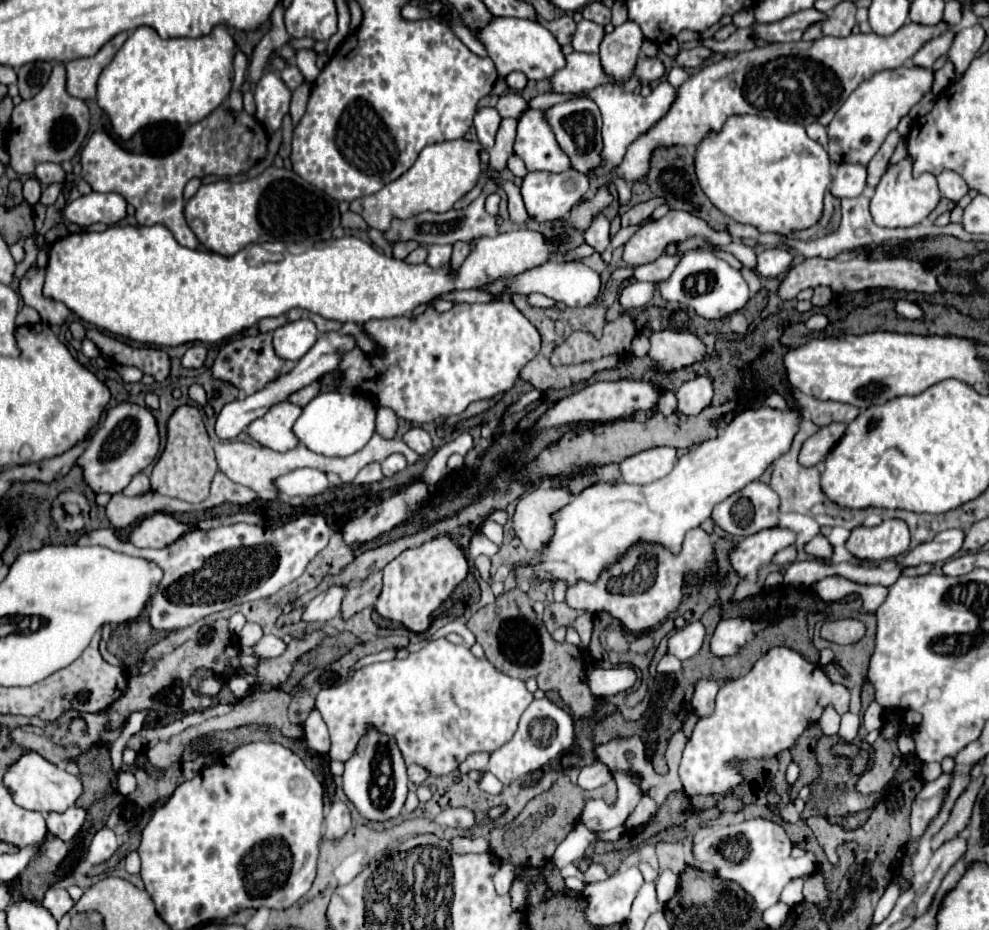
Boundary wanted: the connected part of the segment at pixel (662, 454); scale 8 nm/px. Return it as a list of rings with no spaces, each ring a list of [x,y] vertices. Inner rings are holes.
[[[652,448],[620,462],[622,480],[628,484],[648,484],[664,478],[676,462],[676,448]]]

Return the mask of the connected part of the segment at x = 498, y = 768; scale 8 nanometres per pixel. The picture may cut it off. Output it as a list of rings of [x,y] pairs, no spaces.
[[[548,698],[542,700],[534,700],[526,712],[520,718],[518,730],[512,736],[512,740],[508,744],[504,744],[502,748],[498,748],[488,762],[488,770],[502,780],[504,786],[508,786],[510,782],[514,782],[518,776],[530,774],[538,768],[542,768],[544,764],[548,764],[552,758],[556,758],[558,754],[566,752],[572,748],[576,740],[576,732],[574,732],[574,720],[572,716],[562,710],[560,706],[552,704]]]

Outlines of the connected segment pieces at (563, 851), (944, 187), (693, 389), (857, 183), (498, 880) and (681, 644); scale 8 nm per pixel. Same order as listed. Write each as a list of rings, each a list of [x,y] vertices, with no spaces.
[[[578,822],[576,828],[566,836],[566,840],[556,848],[556,854],[552,858],[556,868],[564,868],[564,866],[580,860],[584,856],[584,852],[598,840],[598,834],[600,832],[594,832],[586,824]]]
[[[944,170],[942,174],[936,176],[936,180],[938,180],[938,188],[940,188],[942,196],[952,202],[958,202],[964,194],[968,194],[968,186],[962,180],[962,176],[952,170]]]
[[[704,376],[688,380],[676,390],[676,398],[680,414],[698,416],[712,402],[712,382]]]
[[[840,164],[832,180],[830,192],[836,198],[860,196],[866,188],[866,178],[868,178],[868,170],[864,164]]]
[[[501,862],[499,870],[492,878],[496,892],[498,892],[500,896],[508,894],[514,878],[516,878],[516,868],[514,868],[514,865],[510,862]]]
[[[692,622],[686,624],[684,628],[680,628],[670,640],[668,640],[668,652],[674,654],[680,660],[686,660],[690,656],[694,656],[700,646],[702,646],[706,630],[700,622]]]

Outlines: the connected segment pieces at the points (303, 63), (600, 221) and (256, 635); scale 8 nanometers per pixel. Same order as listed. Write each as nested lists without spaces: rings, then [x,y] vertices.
[[[298,50],[296,60],[298,60],[296,64],[298,64],[300,72],[304,74],[304,80],[312,84],[316,80],[316,76],[320,74],[320,70],[316,66],[316,52],[314,50]]]
[[[598,214],[594,220],[592,220],[592,226],[588,230],[584,230],[584,240],[594,246],[598,252],[604,252],[606,246],[610,244],[610,238],[608,238],[608,228],[610,228],[610,222],[606,220],[604,214]]]
[[[246,624],[242,628],[242,632],[238,634],[238,638],[240,638],[240,644],[242,646],[250,648],[250,646],[254,646],[262,638],[262,628],[258,624]]]

